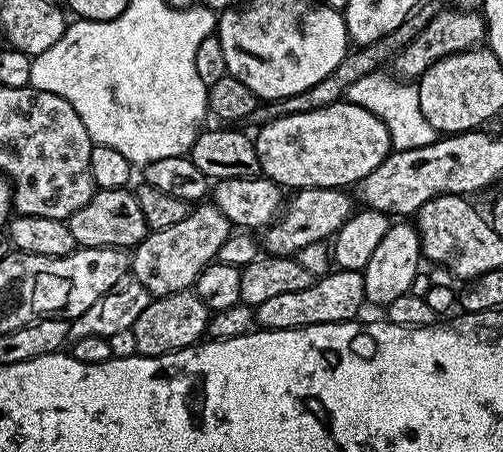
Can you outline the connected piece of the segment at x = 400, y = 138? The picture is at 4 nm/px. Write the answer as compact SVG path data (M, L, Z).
M382 70L364 74L364 78L359 78L356 82L352 82L352 86L348 86L345 99L376 114L376 118L384 122L393 151L416 150L416 146L428 146L433 140L439 139L440 133L431 126L428 118L424 118L424 110L420 110L417 83L407 82L393 74L385 76L386 74Z

